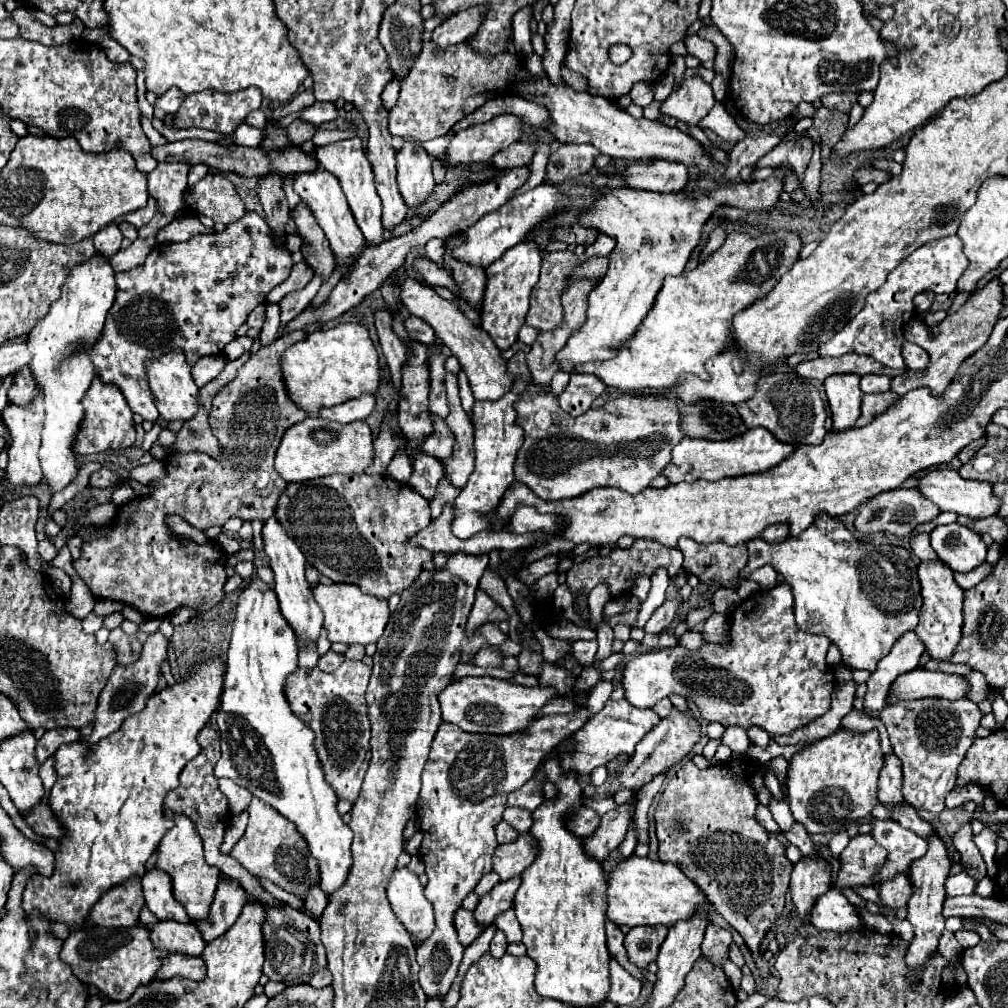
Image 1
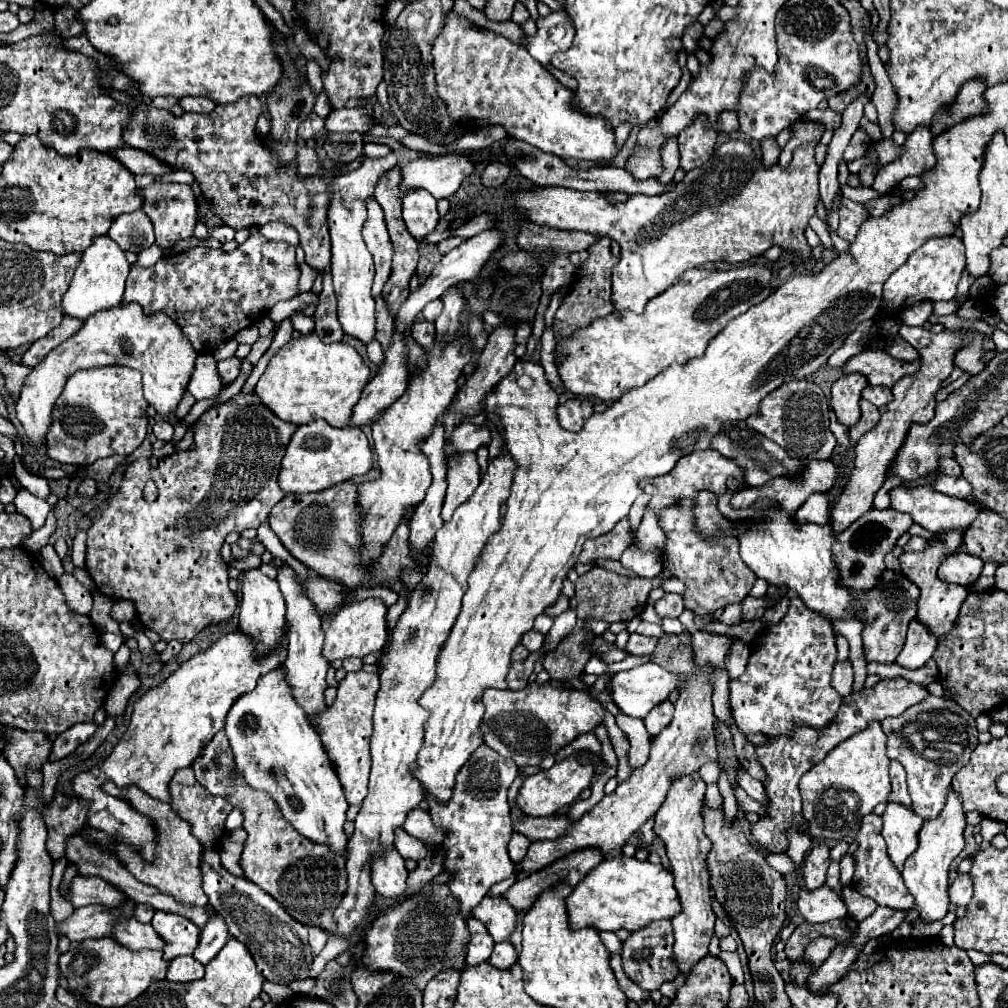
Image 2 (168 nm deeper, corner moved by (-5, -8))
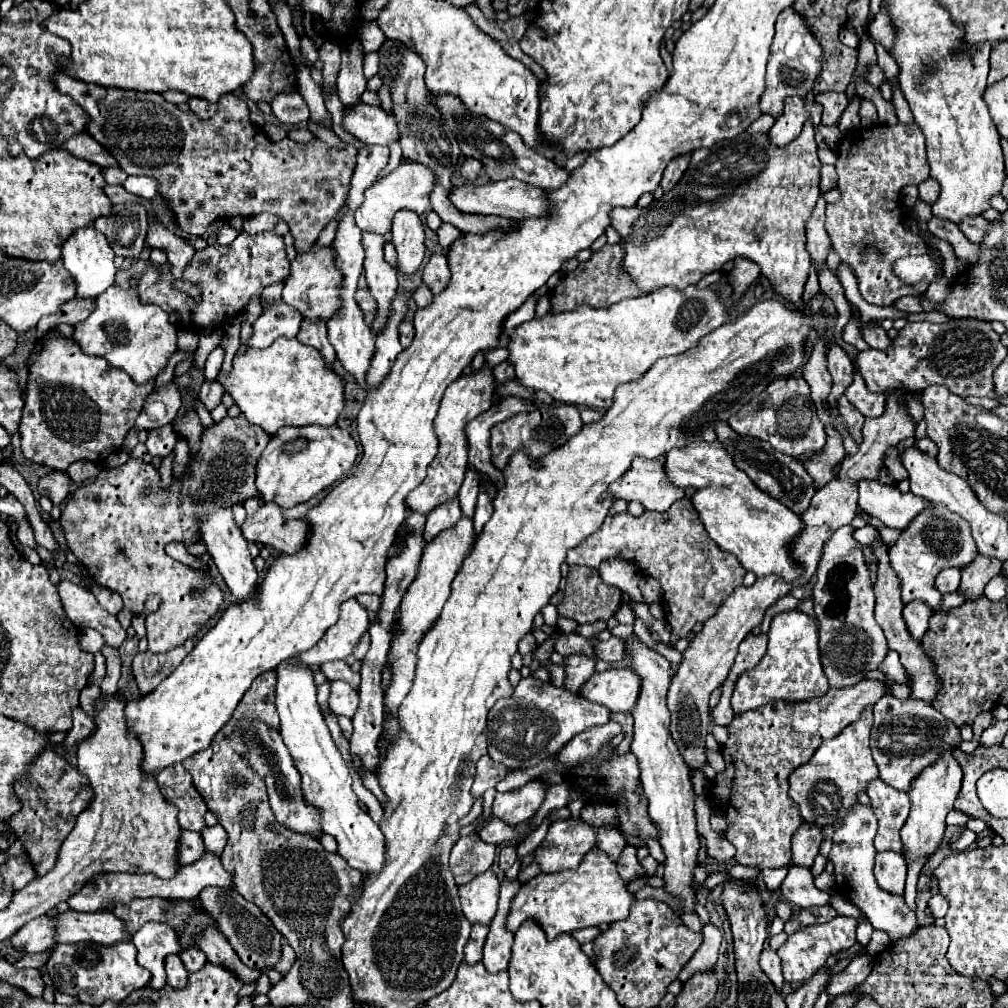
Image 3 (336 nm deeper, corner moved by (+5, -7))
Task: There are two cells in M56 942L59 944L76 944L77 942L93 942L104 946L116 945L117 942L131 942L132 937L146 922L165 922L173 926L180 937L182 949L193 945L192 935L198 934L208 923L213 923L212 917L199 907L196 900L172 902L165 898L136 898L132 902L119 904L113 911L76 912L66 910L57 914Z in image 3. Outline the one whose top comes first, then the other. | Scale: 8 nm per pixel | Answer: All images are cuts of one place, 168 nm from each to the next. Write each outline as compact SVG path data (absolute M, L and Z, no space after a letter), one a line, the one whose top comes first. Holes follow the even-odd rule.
M136 898L132 902L113 908L117 918L122 918L132 935L146 922L165 922L173 926L180 937L182 949L193 945L192 935L198 934L212 917L199 907L196 900L172 902L165 898Z
M69 909L57 915L56 942L59 944L93 942L112 946L117 942L131 942L133 937L124 920L110 910L86 913Z

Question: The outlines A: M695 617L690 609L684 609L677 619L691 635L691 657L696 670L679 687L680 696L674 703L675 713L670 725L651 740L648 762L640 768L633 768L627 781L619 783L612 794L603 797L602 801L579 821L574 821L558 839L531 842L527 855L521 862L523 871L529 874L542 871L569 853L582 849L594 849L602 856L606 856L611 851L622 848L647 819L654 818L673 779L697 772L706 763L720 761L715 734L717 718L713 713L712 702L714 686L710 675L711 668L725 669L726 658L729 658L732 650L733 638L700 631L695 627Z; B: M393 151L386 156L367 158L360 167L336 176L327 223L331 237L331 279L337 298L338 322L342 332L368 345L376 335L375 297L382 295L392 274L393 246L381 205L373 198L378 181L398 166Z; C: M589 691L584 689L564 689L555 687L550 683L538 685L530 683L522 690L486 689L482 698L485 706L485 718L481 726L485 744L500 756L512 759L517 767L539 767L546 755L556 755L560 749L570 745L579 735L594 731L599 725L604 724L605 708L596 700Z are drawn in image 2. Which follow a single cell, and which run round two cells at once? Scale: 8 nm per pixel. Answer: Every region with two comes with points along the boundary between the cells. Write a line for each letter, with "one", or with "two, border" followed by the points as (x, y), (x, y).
A: one
B: two, border (372, 198), (366, 203), (367, 216), (361, 235), (374, 265), (370, 288), (374, 298)
C: one

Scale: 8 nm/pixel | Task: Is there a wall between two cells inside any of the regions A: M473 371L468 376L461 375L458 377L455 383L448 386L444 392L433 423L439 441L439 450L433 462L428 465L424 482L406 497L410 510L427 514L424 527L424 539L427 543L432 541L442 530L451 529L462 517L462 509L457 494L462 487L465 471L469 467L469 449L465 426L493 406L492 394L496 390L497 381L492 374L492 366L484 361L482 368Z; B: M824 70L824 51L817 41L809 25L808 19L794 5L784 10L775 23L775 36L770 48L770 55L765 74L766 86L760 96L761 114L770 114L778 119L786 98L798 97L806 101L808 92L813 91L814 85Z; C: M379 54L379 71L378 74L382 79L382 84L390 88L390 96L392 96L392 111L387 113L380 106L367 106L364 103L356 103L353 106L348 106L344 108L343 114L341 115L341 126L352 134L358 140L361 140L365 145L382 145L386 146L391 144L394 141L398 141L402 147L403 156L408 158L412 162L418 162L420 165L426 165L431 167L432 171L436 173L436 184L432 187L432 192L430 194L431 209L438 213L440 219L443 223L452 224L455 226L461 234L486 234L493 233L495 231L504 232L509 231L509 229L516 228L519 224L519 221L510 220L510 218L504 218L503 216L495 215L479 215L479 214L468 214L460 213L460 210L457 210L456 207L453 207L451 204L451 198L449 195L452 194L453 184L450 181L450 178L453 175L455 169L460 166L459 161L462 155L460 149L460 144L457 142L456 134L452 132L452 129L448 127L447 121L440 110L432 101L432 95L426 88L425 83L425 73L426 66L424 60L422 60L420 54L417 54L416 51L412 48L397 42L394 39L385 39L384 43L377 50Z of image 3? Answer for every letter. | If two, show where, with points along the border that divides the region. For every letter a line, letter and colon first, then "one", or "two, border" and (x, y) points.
A: two, border (456, 497), (439, 503), (427, 514)
B: one
C: two, border (391, 112), (396, 122), (398, 140)

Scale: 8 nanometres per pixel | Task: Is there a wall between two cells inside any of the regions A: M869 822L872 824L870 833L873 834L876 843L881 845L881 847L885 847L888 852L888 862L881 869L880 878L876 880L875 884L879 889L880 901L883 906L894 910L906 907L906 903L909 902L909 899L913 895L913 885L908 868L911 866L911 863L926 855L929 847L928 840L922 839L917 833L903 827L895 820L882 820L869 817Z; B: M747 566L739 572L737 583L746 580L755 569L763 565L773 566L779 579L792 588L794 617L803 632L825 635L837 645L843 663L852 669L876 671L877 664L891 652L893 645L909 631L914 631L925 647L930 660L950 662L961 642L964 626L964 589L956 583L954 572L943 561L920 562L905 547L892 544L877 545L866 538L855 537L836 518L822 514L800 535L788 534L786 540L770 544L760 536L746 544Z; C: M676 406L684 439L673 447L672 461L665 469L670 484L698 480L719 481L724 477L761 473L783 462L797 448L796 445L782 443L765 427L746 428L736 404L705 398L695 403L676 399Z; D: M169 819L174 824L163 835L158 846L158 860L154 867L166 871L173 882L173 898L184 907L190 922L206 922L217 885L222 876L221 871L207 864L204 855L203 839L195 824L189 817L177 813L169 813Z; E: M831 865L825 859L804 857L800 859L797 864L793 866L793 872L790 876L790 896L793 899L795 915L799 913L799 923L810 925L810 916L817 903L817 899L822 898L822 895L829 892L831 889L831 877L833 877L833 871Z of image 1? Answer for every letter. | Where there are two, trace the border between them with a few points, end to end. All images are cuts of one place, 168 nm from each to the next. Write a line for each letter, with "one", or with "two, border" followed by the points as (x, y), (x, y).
A: two, border (907, 870), (897, 872), (877, 886)
B: two, border (918, 564), (916, 573), (920, 583), (922, 604), (919, 609), (918, 623), (914, 630)
C: two, border (746, 428), (736, 436), (721, 440), (684, 437)
D: one
E: one

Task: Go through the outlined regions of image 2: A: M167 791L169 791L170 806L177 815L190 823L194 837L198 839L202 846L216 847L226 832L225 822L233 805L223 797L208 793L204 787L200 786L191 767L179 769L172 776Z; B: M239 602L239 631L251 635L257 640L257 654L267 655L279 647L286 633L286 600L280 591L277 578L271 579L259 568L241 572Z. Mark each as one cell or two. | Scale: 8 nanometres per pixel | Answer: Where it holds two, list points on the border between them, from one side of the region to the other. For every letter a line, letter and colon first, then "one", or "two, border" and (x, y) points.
A: one
B: one

